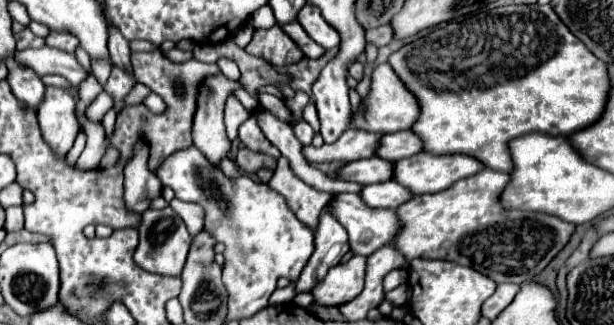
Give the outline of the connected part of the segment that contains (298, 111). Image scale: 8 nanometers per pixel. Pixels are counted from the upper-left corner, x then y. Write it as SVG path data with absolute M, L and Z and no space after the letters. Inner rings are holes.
M296 91L296 95L294 95L292 99L284 99L286 107L288 107L290 113L292 113L290 125L294 125L294 123L298 123L298 121L302 119L302 111L304 111L304 107L308 105L308 101L310 101L310 97L308 97L306 93L302 93L302 91Z

